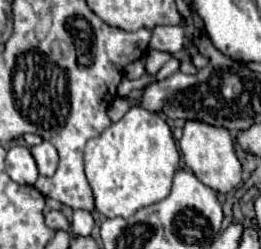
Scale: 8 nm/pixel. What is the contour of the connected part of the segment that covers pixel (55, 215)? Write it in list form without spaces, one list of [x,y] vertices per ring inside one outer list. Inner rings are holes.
[[[48,212],[46,214],[46,224],[50,226],[50,228],[54,228],[54,230],[66,230],[66,232],[72,232],[70,230],[70,222],[66,220],[66,216],[62,214],[62,212]]]

